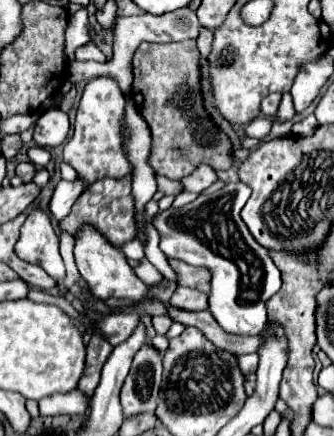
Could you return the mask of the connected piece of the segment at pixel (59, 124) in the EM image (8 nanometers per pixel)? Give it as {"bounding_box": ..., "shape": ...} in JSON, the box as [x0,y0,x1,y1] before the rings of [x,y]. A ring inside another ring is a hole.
{"bounding_box":[33,110,69,148],"shape":[[[45,110],[35,124],[33,142],[41,148],[55,148],[67,138],[67,134],[69,134],[67,114],[61,110]]]}

